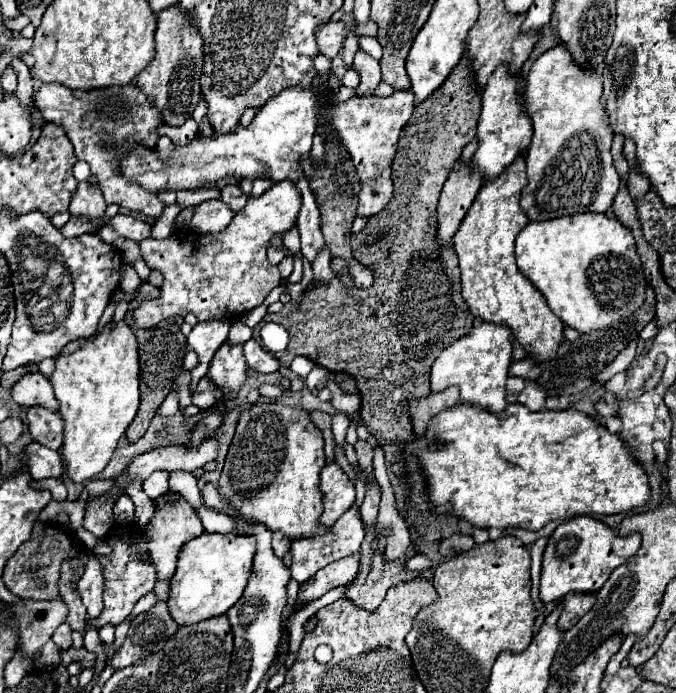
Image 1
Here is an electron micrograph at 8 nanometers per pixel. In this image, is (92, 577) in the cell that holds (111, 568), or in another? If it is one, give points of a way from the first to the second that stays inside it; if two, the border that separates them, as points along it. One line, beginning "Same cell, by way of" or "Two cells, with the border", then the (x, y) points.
Two cells, with the border (90, 620), (98, 618), (98, 616), (100, 616), (103, 610), (104, 577), (102, 576), (101, 564), (100, 561), (97, 559), (97, 556)

